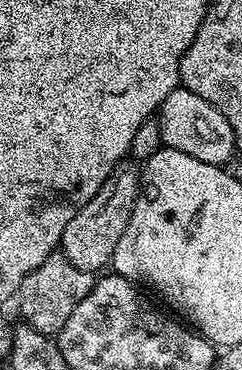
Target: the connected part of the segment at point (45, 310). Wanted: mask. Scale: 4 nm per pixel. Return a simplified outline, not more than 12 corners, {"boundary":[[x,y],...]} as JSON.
{"boundary":[[52,254],[21,282],[22,323],[58,337],[96,277]]}

